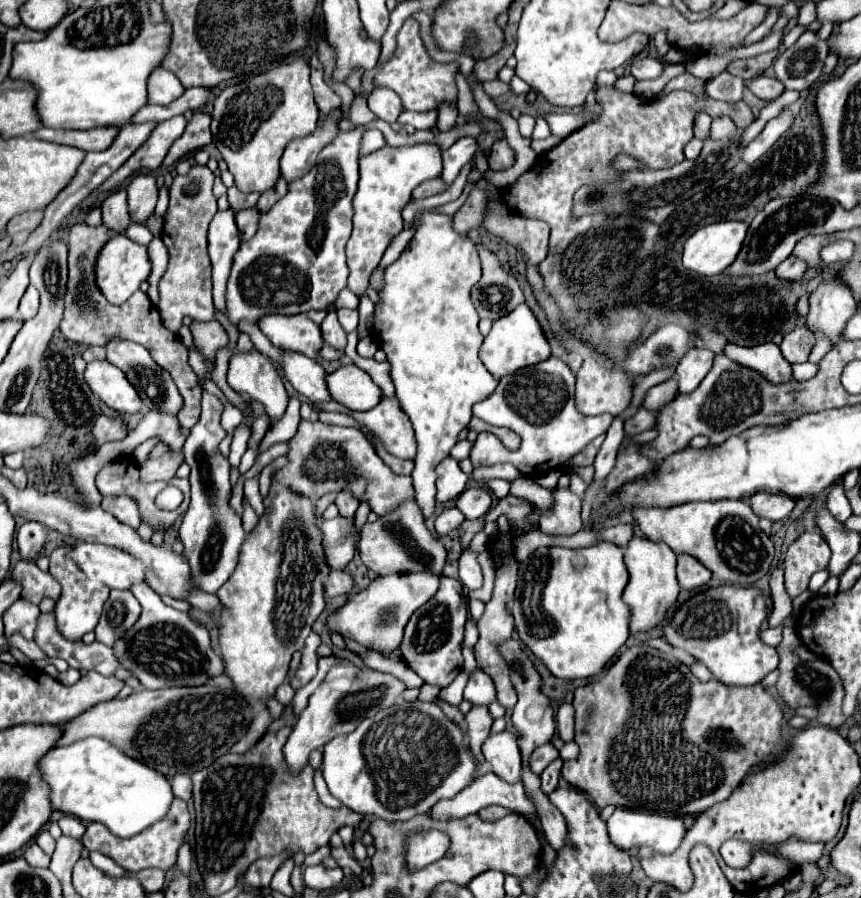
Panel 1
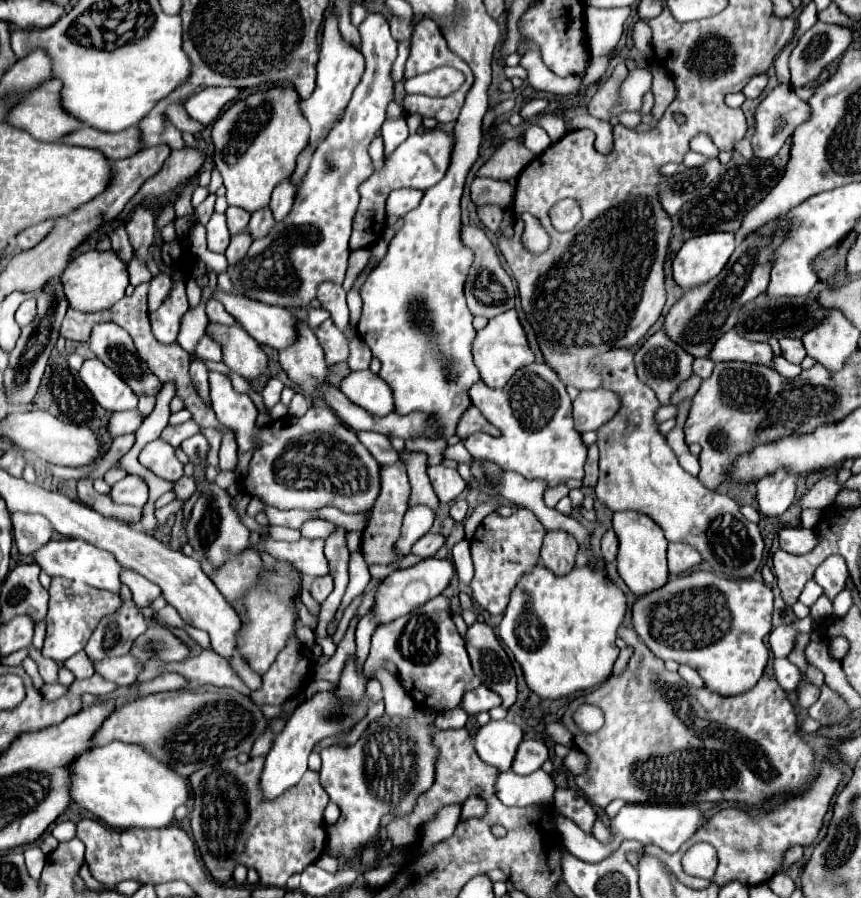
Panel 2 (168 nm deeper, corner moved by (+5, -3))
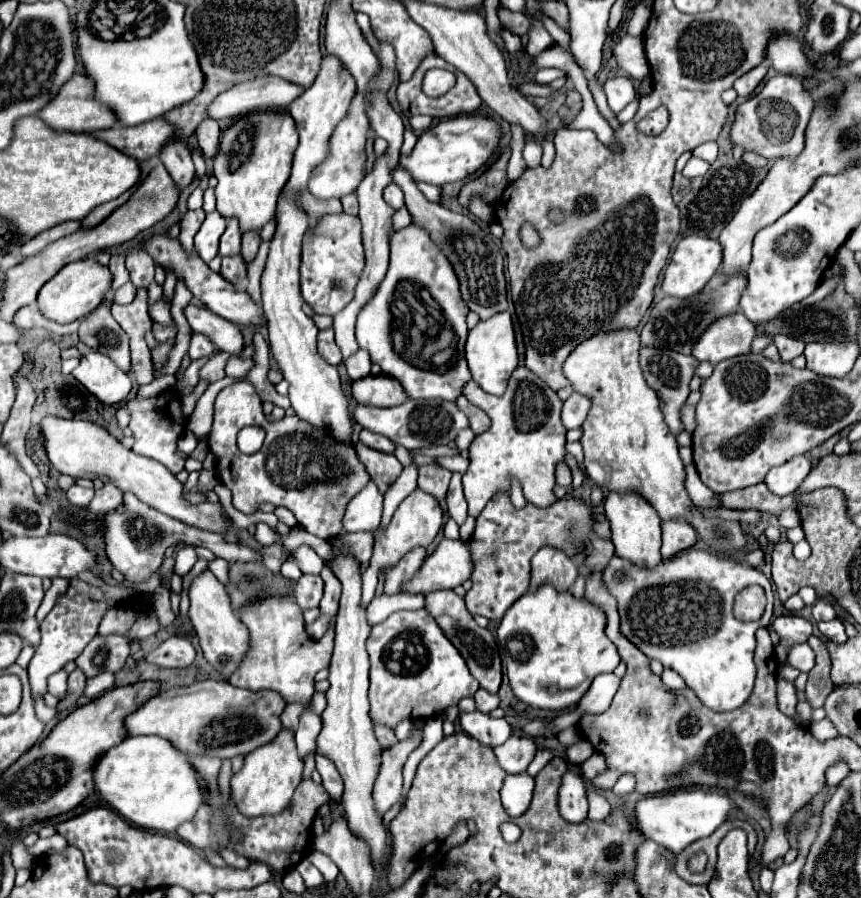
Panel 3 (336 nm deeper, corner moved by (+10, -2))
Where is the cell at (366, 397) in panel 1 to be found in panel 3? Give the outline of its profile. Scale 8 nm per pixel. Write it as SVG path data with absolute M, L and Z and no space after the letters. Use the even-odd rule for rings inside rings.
M369 375L365 379L353 381L353 397L357 403L373 407L395 407L407 401L403 385L387 375Z

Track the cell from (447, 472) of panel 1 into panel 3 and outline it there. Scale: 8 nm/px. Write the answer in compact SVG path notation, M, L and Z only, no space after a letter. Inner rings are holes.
M437 463L419 467L419 489L427 491L435 499L445 497L447 489L449 489L449 479L451 479L451 471L439 467Z

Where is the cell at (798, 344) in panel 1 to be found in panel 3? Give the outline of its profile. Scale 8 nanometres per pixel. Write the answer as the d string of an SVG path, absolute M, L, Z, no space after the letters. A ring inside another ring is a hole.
M775 335L775 345L777 345L779 355L781 355L783 361L793 361L795 357L803 355L803 349L805 349L803 341L791 339L787 335Z

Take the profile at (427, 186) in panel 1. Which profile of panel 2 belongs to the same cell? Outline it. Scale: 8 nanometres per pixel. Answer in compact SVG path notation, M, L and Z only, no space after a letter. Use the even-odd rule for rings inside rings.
M414 188L392 190L388 200L386 200L388 216L404 216L406 212L414 210L420 204L422 196L424 196L424 192L422 190L414 190Z

